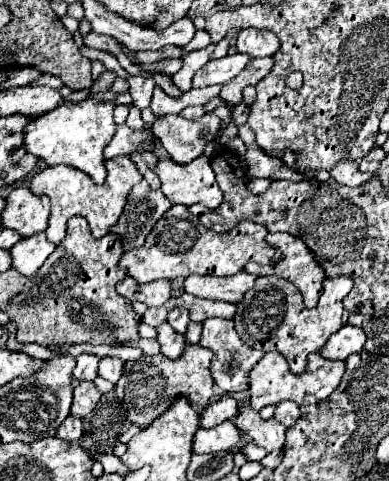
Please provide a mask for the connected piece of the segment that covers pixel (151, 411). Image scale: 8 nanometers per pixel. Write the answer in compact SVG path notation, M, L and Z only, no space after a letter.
M185 345L185 355L179 359L167 359L165 355L143 355L137 361L127 361L127 371L121 375L113 391L105 393L97 409L83 419L83 437L81 441L87 445L95 445L95 449L109 451L117 445L117 437L121 429L129 425L149 425L155 417L159 417L173 401L179 397L187 397L193 405L205 407L213 395L213 377L209 371L211 351L201 345Z

